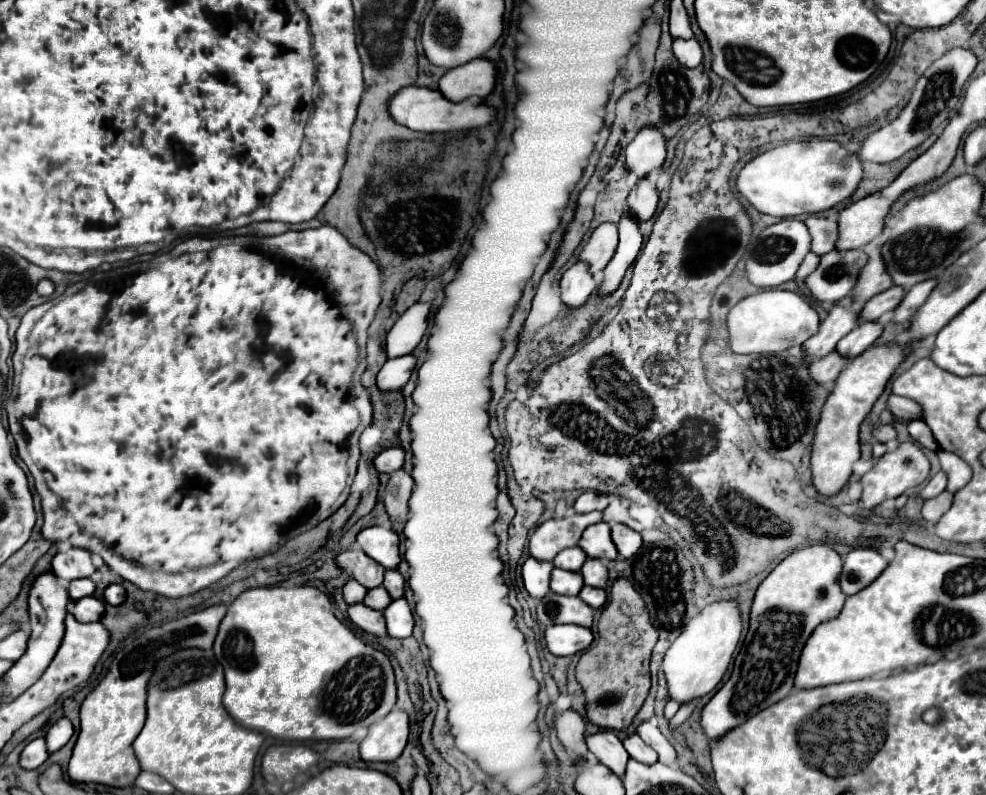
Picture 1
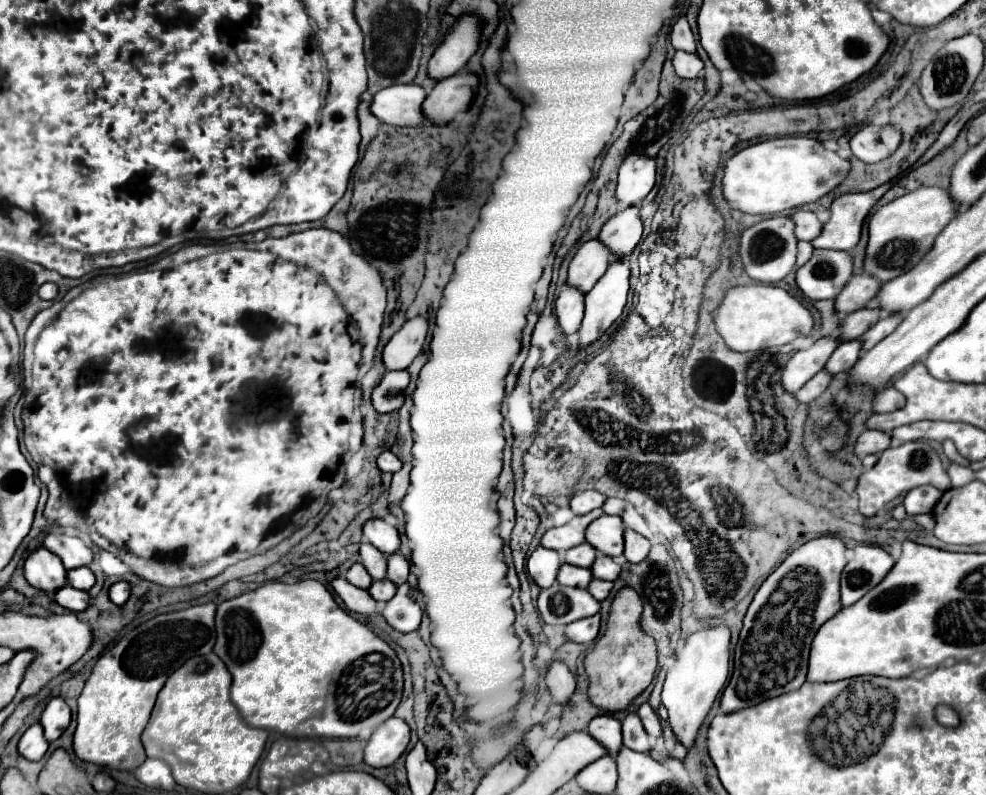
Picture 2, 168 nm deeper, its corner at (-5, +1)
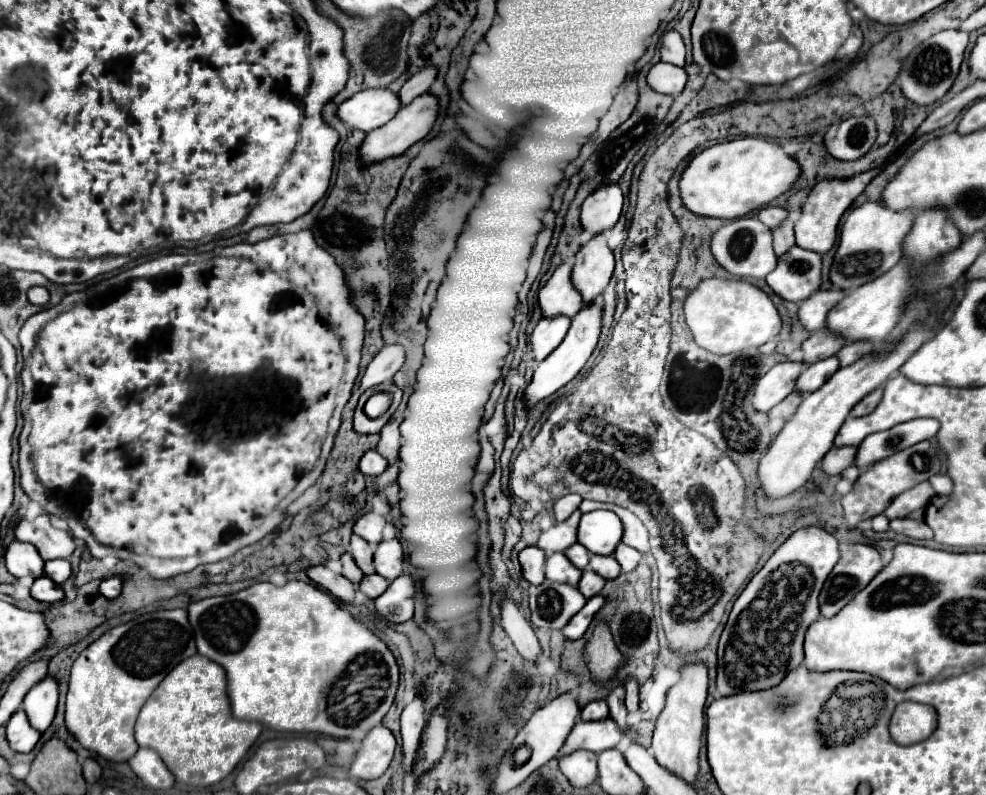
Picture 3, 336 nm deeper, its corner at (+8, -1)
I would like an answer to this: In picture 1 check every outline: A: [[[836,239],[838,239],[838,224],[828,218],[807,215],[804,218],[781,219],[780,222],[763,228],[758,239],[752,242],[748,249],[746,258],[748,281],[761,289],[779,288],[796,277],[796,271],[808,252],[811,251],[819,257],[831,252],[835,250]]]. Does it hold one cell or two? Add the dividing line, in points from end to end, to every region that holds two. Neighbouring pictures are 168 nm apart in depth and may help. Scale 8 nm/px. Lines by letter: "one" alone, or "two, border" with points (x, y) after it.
A: two, border (802, 218), (810, 239), (810, 250)

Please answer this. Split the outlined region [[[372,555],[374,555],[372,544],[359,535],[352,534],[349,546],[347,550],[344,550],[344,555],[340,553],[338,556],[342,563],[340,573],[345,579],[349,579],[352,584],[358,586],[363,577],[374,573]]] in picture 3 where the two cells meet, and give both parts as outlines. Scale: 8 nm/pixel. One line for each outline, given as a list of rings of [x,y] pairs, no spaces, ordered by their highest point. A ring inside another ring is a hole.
[[[352,534],[347,550],[356,560],[356,564],[360,566],[365,576],[374,573],[374,565],[372,565],[372,555],[374,555],[374,547],[368,541],[362,539],[359,535]]]
[[[344,550],[344,555],[340,553],[338,556],[339,561],[341,561],[342,569],[340,573],[344,576],[345,579],[349,579],[352,584],[358,586],[360,580],[365,577],[362,573],[360,566],[356,564],[355,558],[348,550]]]

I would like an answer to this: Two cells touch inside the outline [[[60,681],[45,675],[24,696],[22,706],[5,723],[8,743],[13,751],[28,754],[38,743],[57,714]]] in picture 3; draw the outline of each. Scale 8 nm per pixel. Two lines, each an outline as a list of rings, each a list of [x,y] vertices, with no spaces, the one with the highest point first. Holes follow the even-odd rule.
[[[47,674],[24,696],[21,708],[28,716],[31,727],[41,734],[51,726],[57,714],[59,683],[56,677]]]
[[[22,708],[17,709],[8,719],[5,728],[8,743],[17,753],[30,753],[41,737],[41,732],[31,727],[28,716]]]

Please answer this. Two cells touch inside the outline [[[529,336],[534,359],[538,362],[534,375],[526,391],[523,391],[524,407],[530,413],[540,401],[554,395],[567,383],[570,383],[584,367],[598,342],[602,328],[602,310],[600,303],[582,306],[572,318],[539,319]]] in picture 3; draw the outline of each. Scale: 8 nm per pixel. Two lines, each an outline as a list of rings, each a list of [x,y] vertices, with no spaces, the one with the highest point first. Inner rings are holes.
[[[600,303],[591,304],[591,306],[582,306],[571,318],[571,327],[564,340],[546,359],[543,359],[537,365],[534,375],[530,380],[526,391],[523,391],[524,407],[530,413],[540,401],[554,395],[558,390],[562,389],[567,383],[570,383],[578,375],[578,372],[584,367],[590,355],[592,355],[596,343],[598,342],[600,330],[602,328],[602,310]]]
[[[563,316],[539,320],[529,336],[529,344],[538,364],[562,343],[571,327],[571,318]]]

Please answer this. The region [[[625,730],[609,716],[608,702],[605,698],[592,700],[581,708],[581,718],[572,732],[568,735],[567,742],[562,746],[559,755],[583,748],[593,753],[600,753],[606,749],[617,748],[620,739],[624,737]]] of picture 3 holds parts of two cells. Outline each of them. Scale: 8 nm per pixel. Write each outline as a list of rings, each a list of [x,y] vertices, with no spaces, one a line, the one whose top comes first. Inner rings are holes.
[[[605,698],[592,700],[581,708],[581,721],[607,719],[609,716],[608,702]]]
[[[612,716],[607,719],[581,721],[576,723],[572,732],[568,735],[567,742],[562,746],[559,755],[583,748],[593,753],[600,753],[606,749],[617,748],[620,739],[624,737],[625,730],[617,724]]]

